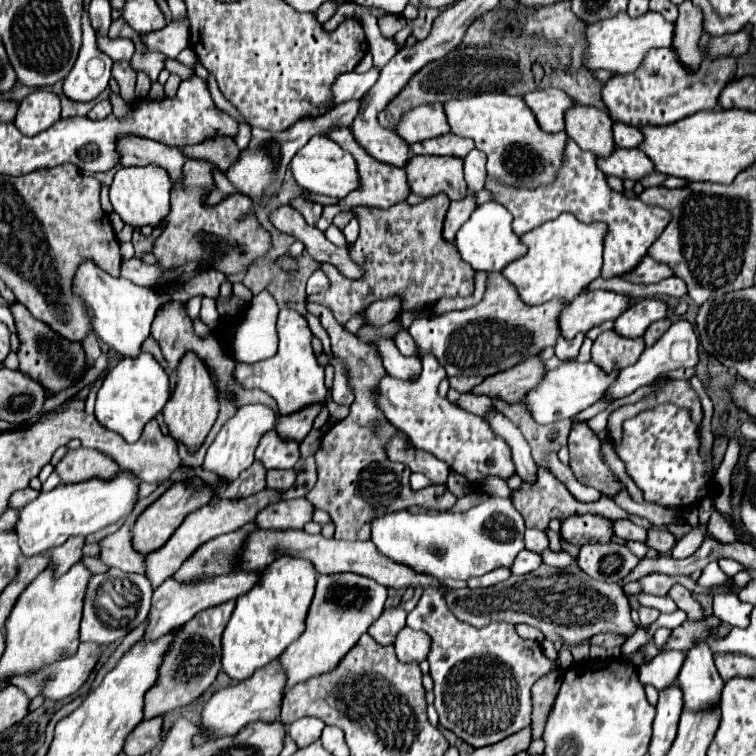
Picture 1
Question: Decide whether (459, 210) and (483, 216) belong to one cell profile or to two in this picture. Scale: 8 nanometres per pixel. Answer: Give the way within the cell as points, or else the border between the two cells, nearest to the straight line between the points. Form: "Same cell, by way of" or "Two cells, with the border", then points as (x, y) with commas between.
Two cells, with the border (455, 242), (456, 233), (468, 221), (475, 208), (477, 208)

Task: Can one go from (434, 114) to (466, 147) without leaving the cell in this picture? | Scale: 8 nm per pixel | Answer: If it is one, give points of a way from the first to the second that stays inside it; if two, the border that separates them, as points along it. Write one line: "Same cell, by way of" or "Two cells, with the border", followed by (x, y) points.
Two cells, with the border (410, 146), (414, 143), (419, 143), (422, 141), (427, 141), (428, 139), (441, 137), (443, 134), (451, 132)

